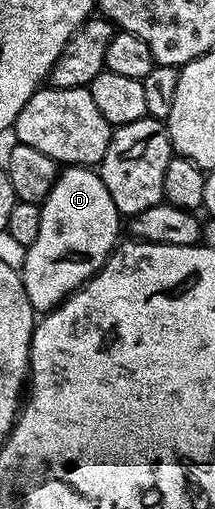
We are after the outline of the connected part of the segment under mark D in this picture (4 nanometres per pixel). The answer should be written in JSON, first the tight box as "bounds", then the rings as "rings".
{"bounds":[20,166,120,314],"rings":[[[90,166],[63,167],[40,207],[40,234],[36,234],[36,242],[32,242],[32,246],[26,250],[20,275],[28,294],[28,302],[32,302],[35,313],[45,314],[58,307],[67,296],[78,291],[105,266],[106,259],[120,240],[120,213],[116,210],[116,202],[112,202],[112,194],[108,194],[108,186],[104,186],[101,175]]]}

